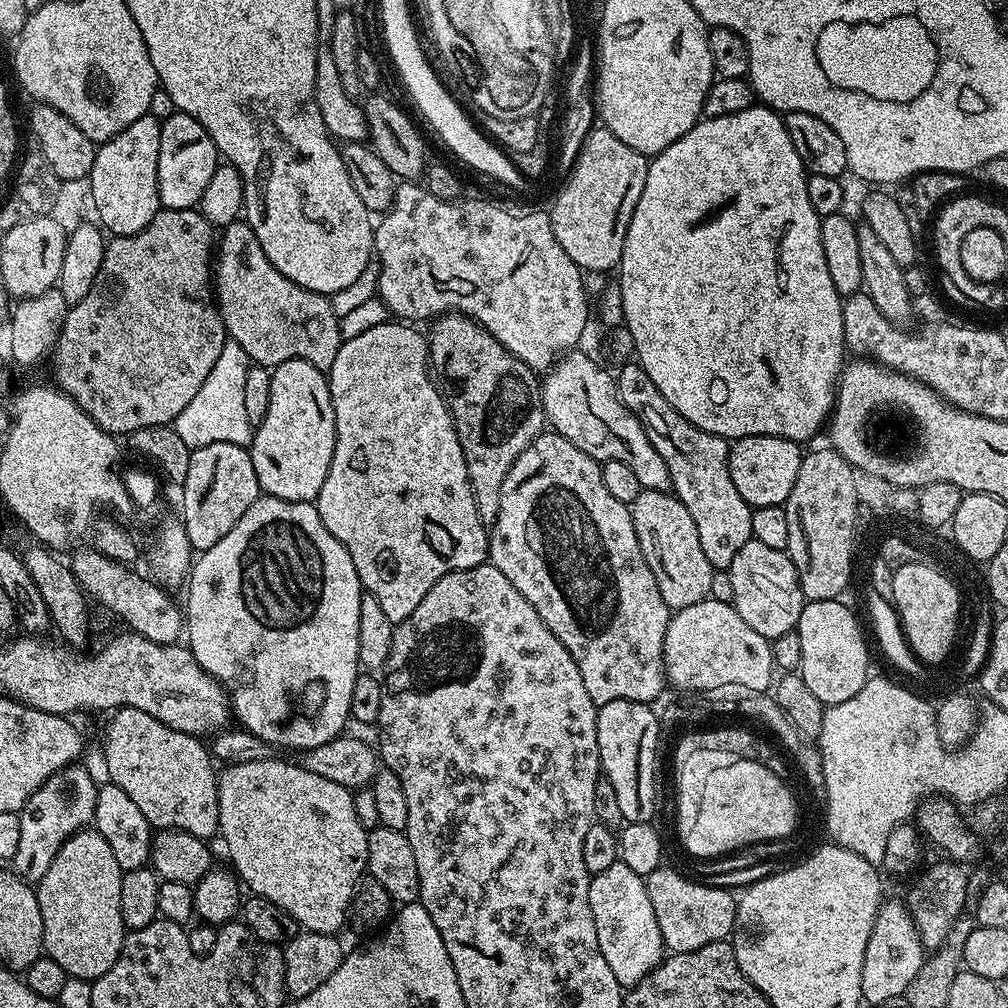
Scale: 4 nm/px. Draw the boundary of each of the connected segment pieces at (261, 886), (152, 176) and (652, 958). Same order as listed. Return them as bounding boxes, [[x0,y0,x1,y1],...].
[[216,758,369,933],[87,114,161,236],[588,862,666,990]]

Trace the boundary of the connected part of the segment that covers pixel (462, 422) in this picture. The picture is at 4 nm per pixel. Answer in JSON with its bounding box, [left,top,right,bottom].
[426,312,546,526]

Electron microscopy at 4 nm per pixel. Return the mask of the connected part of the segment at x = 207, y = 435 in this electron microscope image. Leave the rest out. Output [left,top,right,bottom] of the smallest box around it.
[174,339,254,448]

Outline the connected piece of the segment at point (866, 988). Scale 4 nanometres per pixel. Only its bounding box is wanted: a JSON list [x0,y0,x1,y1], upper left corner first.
[862,900,926,1005]

